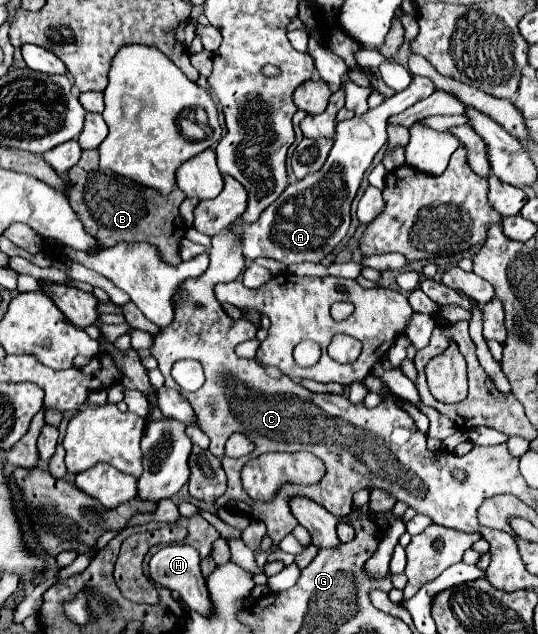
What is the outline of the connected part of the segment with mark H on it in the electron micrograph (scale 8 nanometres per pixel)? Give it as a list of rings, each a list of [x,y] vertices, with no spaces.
[[[173,543],[173,545],[167,545],[163,549],[159,549],[151,561],[149,561],[149,577],[155,581],[155,583],[161,583],[165,585],[167,589],[175,589],[183,599],[185,603],[191,607],[191,611],[199,611],[201,615],[209,615],[211,613],[211,601],[209,601],[209,591],[205,587],[205,579],[201,575],[201,569],[199,569],[199,551],[191,545],[185,545],[185,543]]]

